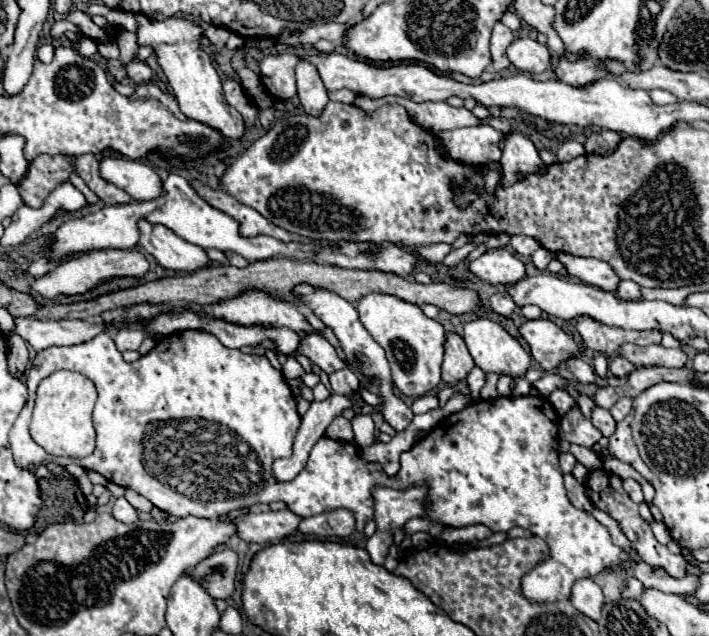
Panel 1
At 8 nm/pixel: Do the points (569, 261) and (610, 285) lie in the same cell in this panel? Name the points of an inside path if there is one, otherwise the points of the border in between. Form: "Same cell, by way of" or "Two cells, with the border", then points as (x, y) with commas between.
Same cell, by way of (590, 275)

